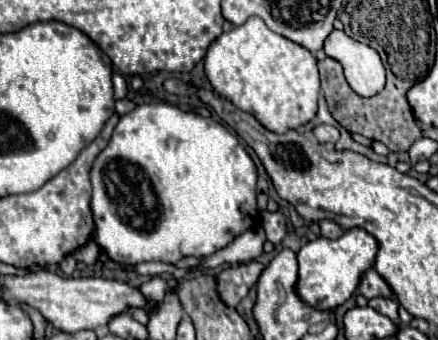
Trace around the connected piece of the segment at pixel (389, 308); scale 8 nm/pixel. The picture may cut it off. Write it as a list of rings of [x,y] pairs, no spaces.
[[[373,298],[373,300],[369,300],[369,306],[371,306],[373,310],[377,310],[377,312],[389,316],[391,320],[399,322],[399,314],[397,314],[399,304],[397,304],[395,300],[391,300],[391,298]]]

